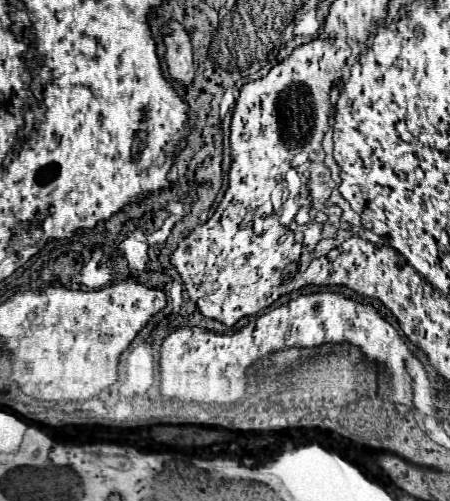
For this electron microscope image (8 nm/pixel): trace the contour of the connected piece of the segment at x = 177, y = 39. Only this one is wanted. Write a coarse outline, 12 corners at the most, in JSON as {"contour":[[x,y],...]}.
{"contour":[[179,23],[165,29],[165,61],[173,79],[193,81],[191,41]]}

